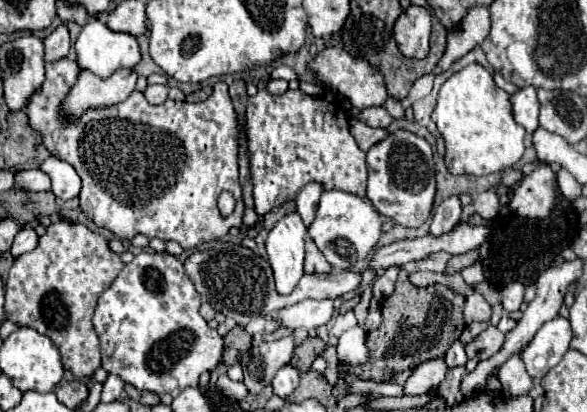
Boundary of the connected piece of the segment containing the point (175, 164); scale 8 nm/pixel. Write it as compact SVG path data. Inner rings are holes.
M68 57L48 61L44 67L46 79L30 95L26 107L30 125L42 133L44 147L58 159L68 161L80 175L80 209L90 221L120 239L132 239L142 233L148 239L172 239L184 249L220 239L232 227L242 225L244 203L238 183L240 125L224 81L218 81L212 97L200 103L168 99L152 107L146 103L144 93L134 91L118 105L88 109L76 123L60 123L58 105L74 85L80 67ZM222 191L230 191L236 199L236 209L230 217L222 217L216 207Z

